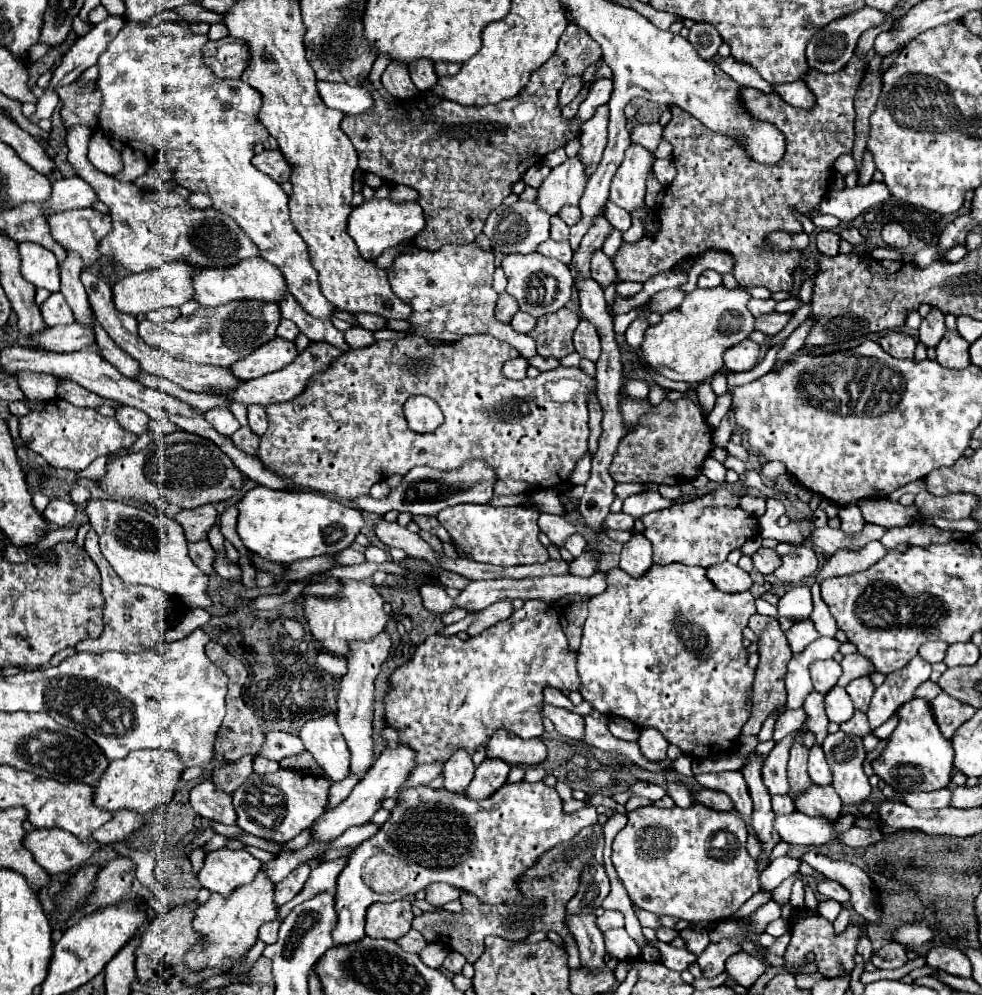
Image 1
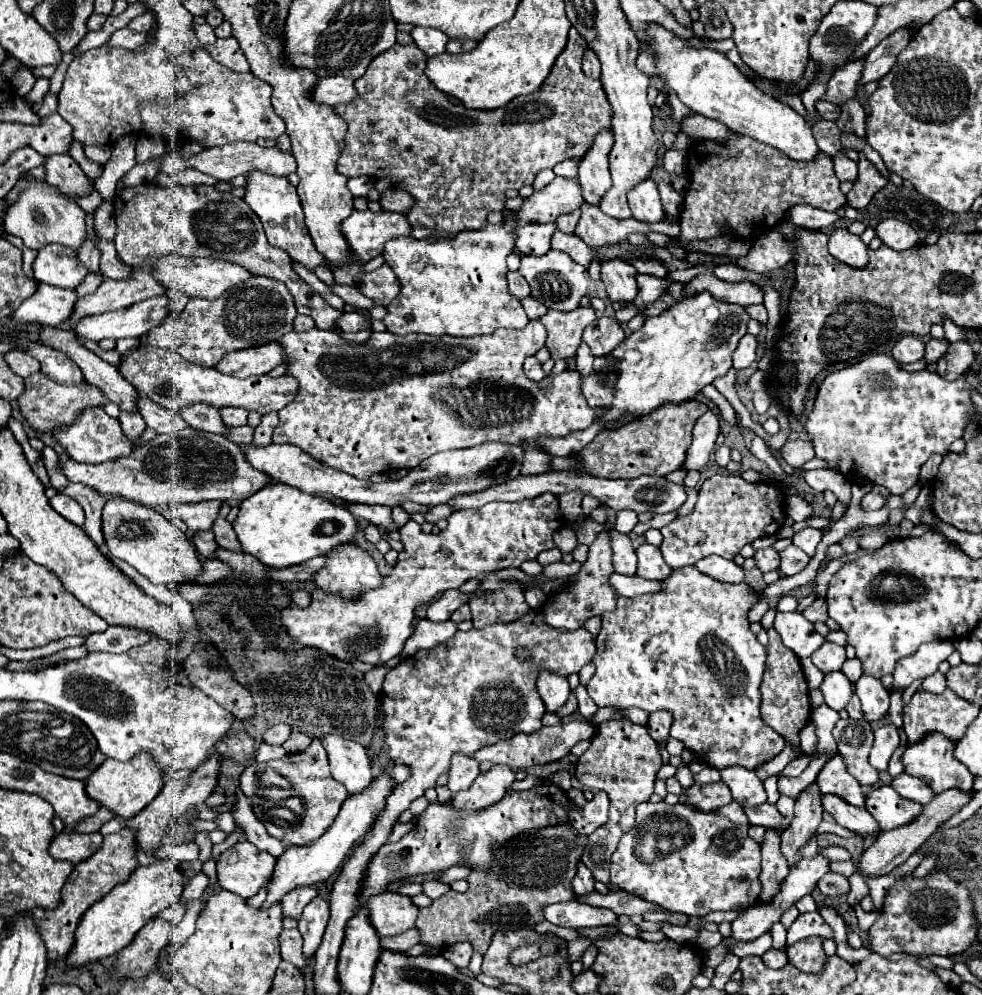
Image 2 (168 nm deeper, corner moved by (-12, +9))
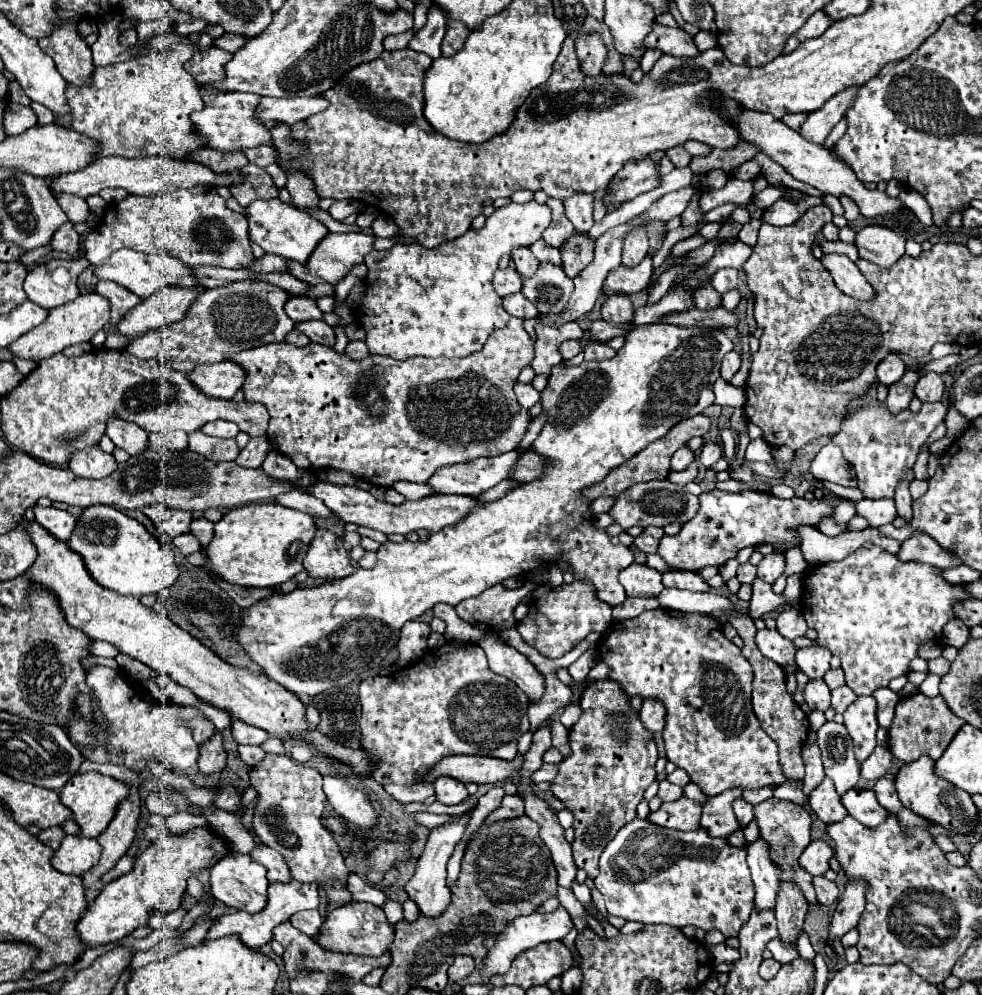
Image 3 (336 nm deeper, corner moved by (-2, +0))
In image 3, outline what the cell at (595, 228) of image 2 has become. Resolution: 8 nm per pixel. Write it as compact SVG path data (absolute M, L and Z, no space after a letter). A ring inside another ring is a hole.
M575 232L571 240L561 248L561 256L563 256L561 266L569 278L575 278L587 264L591 264L593 246L595 242L589 240L583 232Z

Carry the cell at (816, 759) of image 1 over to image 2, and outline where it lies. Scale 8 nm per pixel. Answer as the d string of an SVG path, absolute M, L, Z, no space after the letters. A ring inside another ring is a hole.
M833 755L817 775L817 783L821 787L821 793L833 793L843 797L855 807L865 807L865 795L861 791L861 785L857 785L857 779L849 775L845 769L845 761L839 755Z

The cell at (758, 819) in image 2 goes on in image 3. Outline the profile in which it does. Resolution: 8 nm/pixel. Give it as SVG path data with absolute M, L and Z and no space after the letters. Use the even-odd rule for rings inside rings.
M727 790L725 794L719 794L703 806L699 826L705 828L711 836L729 836L731 832L739 830L735 812L733 812L733 800L739 796L739 790Z

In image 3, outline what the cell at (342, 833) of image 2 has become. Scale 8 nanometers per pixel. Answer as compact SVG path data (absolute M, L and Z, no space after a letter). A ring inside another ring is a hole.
M297 880L289 882L289 884L271 884L269 886L269 900L267 906L259 912L259 914L247 914L247 912L233 912L233 914L225 914L223 918L219 918L209 934L205 936L203 942L221 938L221 936L237 936L241 938L241 942L253 950L261 950L267 942L273 940L273 928L287 922L295 912L307 910L307 908L317 908L319 906L319 890L315 884L301 884Z

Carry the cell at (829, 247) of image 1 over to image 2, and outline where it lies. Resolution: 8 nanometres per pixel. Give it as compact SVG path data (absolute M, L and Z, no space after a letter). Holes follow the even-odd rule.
M835 229L829 237L829 253L837 257L841 263L847 263L851 267L865 267L867 257L867 245L847 229Z

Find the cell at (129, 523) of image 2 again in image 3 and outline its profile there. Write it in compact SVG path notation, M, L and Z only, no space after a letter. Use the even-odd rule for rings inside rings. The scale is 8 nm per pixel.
M93 504L83 510L67 544L83 558L83 564L87 564L95 582L123 596L141 598L145 594L157 594L159 590L169 588L179 576L169 546L159 544L137 520L105 504Z

